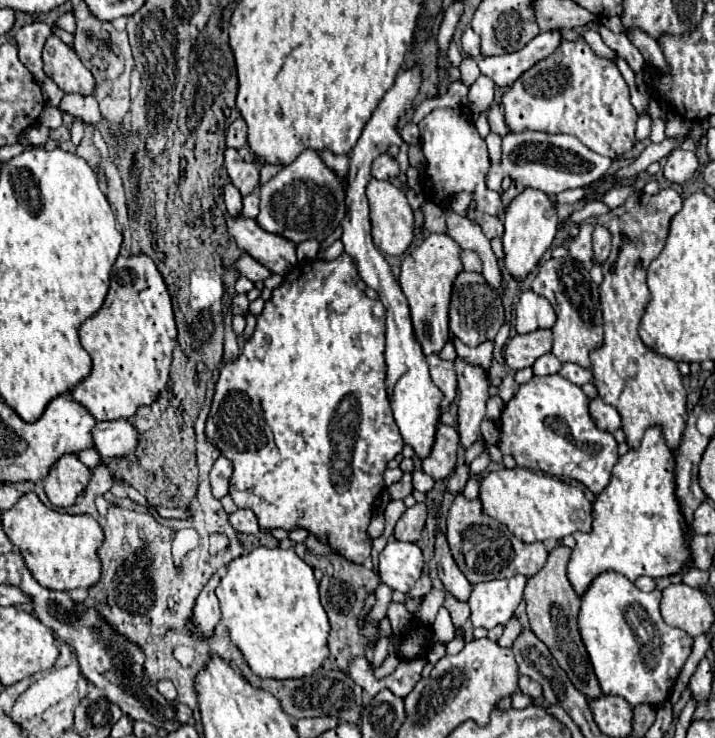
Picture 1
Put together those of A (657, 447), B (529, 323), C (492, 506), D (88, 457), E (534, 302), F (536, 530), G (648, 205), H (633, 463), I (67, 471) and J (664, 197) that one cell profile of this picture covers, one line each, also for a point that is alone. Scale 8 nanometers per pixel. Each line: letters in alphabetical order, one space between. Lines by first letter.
A H
B E
C F
D
G J
I

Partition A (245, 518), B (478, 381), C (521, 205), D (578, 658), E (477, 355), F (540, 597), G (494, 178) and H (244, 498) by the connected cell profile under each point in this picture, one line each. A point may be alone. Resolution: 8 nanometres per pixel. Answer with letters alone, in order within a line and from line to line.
A
B
C
D F
E
G
H

